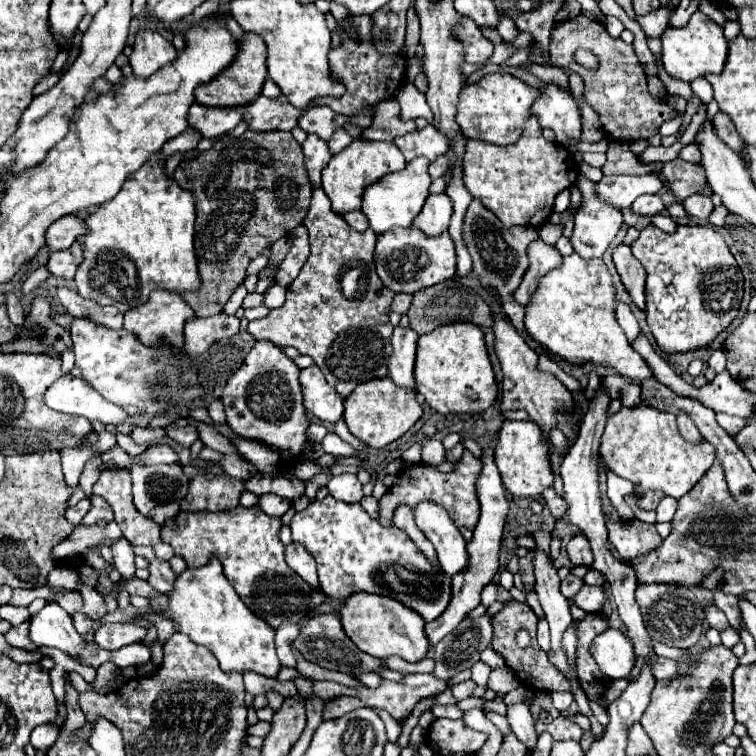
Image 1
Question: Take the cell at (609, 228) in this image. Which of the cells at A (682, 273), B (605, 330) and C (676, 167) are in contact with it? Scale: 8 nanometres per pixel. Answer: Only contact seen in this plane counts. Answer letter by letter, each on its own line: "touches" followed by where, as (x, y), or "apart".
A: apart
B: touches (586, 258)
C: apart

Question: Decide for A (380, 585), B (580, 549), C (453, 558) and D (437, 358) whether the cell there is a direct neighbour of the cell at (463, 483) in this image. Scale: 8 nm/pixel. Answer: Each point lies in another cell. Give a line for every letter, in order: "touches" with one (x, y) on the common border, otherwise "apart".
A: touches (382, 523)
B: apart
C: touches (442, 506)
D: apart

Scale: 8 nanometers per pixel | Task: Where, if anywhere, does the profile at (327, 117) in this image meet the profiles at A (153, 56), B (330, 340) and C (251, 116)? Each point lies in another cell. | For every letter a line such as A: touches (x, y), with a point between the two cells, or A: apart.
A: apart
B: touches (318, 136)
C: touches (296, 118)

